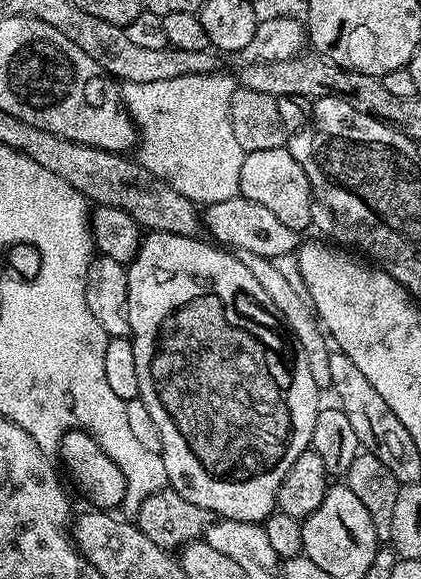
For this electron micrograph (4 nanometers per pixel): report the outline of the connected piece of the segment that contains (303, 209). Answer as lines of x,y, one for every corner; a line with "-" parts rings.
287,146
247,152
242,161
239,194
272,210
287,227
297,233
304,233
304,230
312,227
312,186
302,165
294,161

